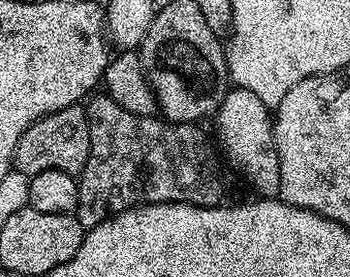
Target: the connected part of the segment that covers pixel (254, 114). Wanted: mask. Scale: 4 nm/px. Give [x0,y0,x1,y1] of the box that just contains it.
[215,86,280,197]

